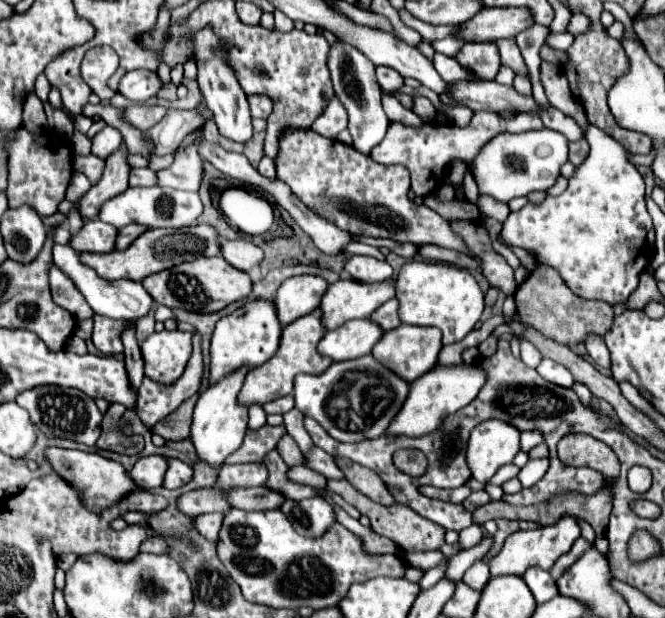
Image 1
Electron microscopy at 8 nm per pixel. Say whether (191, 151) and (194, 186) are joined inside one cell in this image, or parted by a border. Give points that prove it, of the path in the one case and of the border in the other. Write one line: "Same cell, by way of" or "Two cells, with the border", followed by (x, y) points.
Same cell, by way of (192, 169)

